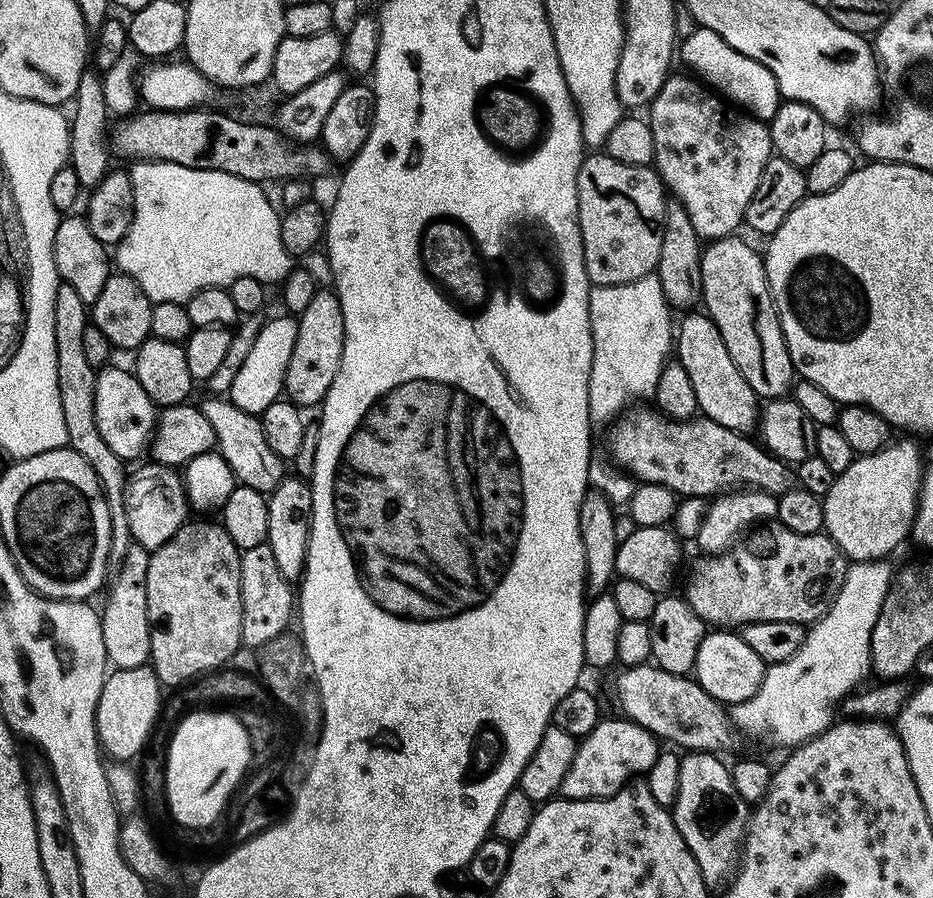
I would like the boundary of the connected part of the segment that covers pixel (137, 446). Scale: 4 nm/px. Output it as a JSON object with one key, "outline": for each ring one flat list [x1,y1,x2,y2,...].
{"outline":[[105,366,96,373,94,382,94,418,96,435,125,462,136,460,149,451,152,433,156,431,158,405,142,390,142,382,131,371]]}

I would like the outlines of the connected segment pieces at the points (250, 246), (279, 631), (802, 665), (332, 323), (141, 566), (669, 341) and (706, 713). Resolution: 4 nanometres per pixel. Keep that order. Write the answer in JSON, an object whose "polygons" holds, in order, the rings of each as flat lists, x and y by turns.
{"polygons":[[[137,161,129,171,131,184,134,186,135,214,132,216,133,226,128,231,126,240,117,245,114,258,118,260,119,271,123,275,134,278,142,287,142,290,151,298,153,305,160,303,174,303,183,305,198,290,207,288,228,288,238,278,254,278,260,284,271,286,279,285,289,272,294,268,293,257,282,246,282,230,280,229,281,213,276,212,277,205,268,201,268,196,263,192,259,183,251,180,243,180,234,174,226,174,225,171,210,171,205,168,192,168,180,166,178,163,158,163,156,161]],[[267,542,258,546,250,546,240,553,240,589,242,590,242,634,240,643,245,649,258,650,270,638,278,638,289,631,288,623,294,620,294,588,278,570,278,561,274,559,274,550,270,550]],[[861,560,849,563,844,569,844,581,838,594,833,598,832,605,807,629,800,649,786,662,767,665,764,681,754,694,754,698,746,698,746,702,731,705,731,723,739,730,741,728,750,739,761,740,764,744,799,746,823,734,837,719,838,705,844,697,857,686,863,685,865,683,863,680,872,672,870,654,872,631,874,622,878,622,878,614,882,610,882,602,886,598,893,576,894,568,884,560]],[[316,291,310,299,310,304,298,313,296,326,297,341,294,342,293,354,290,355,283,391,287,399,297,406,319,405,338,374,338,366,342,362,344,349,342,306,335,291]],[[132,543,126,550,126,558,115,569,107,585,108,601,102,607,102,634,106,642,106,654,116,668,143,668,152,655,152,627,146,606,146,570,149,549]],[[656,275,643,276,634,282,626,282,618,286,606,286,605,284,595,285,588,294,588,321,592,327,592,369,588,379,588,414,592,417,592,423,596,426,604,426,609,423,629,403,628,399,633,396,633,401,640,402,643,396,651,397,658,386,658,378,662,366,669,359,670,349,674,344,674,320,672,324,673,313,670,311,668,303,662,294,662,284,658,282]],[[649,662,639,664,633,668,624,668,621,676,616,680,616,700,620,703,620,708,625,717,641,724,646,730,650,730,661,741,673,740,676,744,681,744,681,749,694,752,715,752,721,751,723,744,728,744,732,740,733,725,726,715,725,705,720,701,710,698,706,690,696,683,695,679,678,674,666,674,666,670,656,667]]]}

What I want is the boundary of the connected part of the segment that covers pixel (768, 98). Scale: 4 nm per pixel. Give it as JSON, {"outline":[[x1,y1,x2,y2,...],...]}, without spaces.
{"outline":[[695,27,694,31,681,41,678,58,690,66,693,69,690,70,701,81,731,103,742,107,749,115,757,116,760,112,776,114,781,106,782,97,770,70,766,70,760,62,734,50,721,35,714,33,714,30]]}

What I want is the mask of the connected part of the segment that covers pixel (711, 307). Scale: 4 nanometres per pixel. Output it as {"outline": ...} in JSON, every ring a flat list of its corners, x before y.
{"outline":[[739,235,724,236,720,240,711,241,701,251,700,254,700,291,702,293,702,304,706,309,707,315,712,317,712,321,718,326,718,330,722,334,722,342,726,342,726,350,730,350,730,358,734,358,734,366,738,366,738,370,742,374,742,378,746,378,746,382,750,382,750,386,756,391,757,397,760,398,780,398,785,395,784,392,792,384,792,376,794,377,794,369,792,367,792,355,788,353,786,346,786,338,782,334,782,326,780,319,776,313,776,303,772,301,772,291,768,285,768,276,764,273,764,257,758,251,755,252,750,245,744,240,739,240]]}

